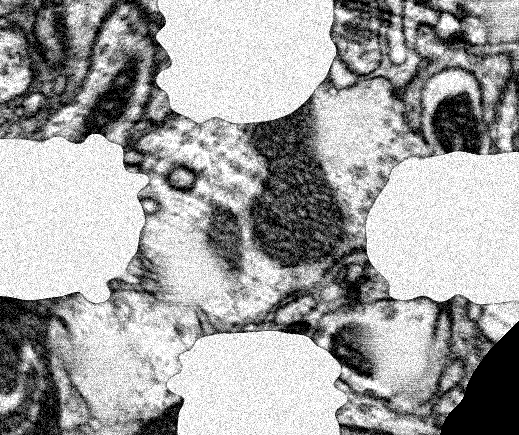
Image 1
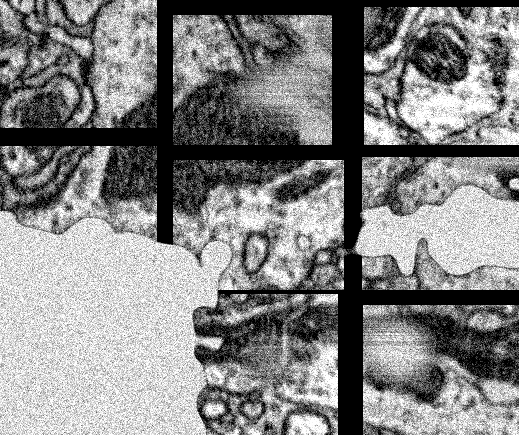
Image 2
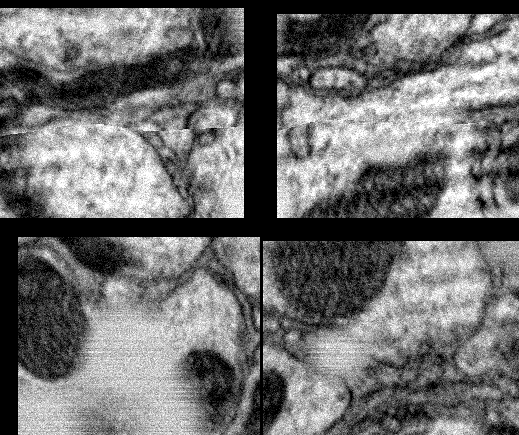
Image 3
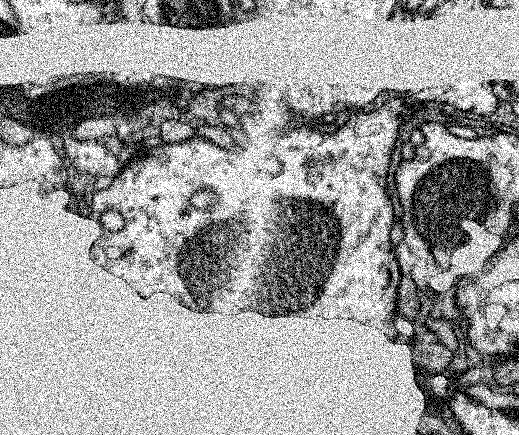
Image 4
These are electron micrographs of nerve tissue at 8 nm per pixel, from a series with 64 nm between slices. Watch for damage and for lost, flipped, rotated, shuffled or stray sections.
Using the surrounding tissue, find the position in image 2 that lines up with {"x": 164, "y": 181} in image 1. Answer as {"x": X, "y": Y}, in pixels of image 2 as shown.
{"x": 260, "y": 264}

